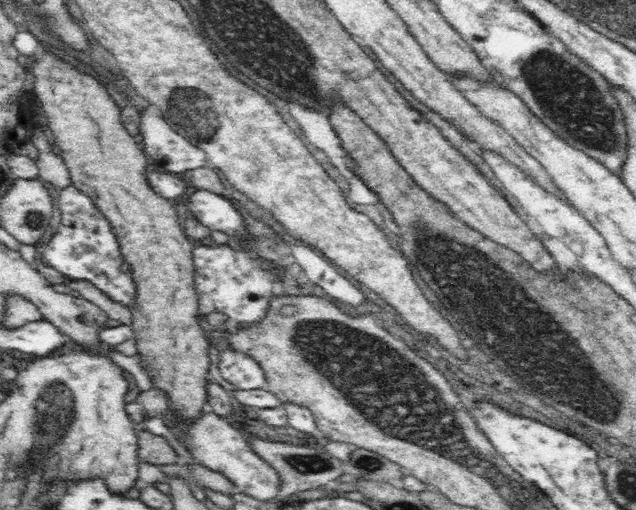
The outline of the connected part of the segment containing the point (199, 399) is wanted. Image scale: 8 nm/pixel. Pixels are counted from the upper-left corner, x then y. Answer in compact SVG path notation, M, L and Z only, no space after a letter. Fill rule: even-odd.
M46 54L42 60L34 62L32 74L36 76L34 94L36 94L36 98L40 100L42 110L44 110L44 112L40 114L40 122L42 122L44 128L50 132L52 144L56 144L56 146L60 148L60 158L62 158L64 164L68 166L72 186L78 188L78 190L82 190L86 196L90 196L90 198L92 198L92 204L94 204L94 206L106 216L106 220L112 224L114 232L118 234L120 254L122 254L124 262L130 264L130 276L132 276L132 280L134 280L134 284L136 284L136 306L132 308L132 332L134 332L134 342L136 342L136 346L138 346L138 360L140 360L142 366L148 366L148 368L146 368L146 376L150 378L152 386L154 386L156 390L160 390L160 392L166 396L168 410L170 410L170 406L174 406L174 410L178 410L178 412L180 412L182 416L186 416L186 418L200 418L200 414L202 414L202 410L204 410L204 404L208 402L208 390L206 390L206 386L208 386L208 382L210 382L212 378L210 378L210 374L208 374L208 372L210 372L210 358L208 358L208 356L210 356L210 352L208 352L208 350L210 350L210 342L204 338L200 320L196 318L196 316L198 316L198 296L196 296L196 288L194 288L194 280L192 280L194 266L192 266L192 262L190 262L190 248L194 248L194 244L188 242L188 238L182 236L182 234L166 234L166 232L180 232L180 226L178 226L178 220L176 220L176 210L174 210L174 206L170 204L168 198L158 196L158 194L150 188L150 184L148 184L148 180L146 180L146 174L148 174L148 172L146 172L146 156L144 156L144 152L138 148L138 144L132 140L132 136L128 136L128 132L120 126L120 112L118 112L114 100L110 98L112 94L106 92L106 90L102 88L102 84L98 84L92 76L82 76L82 74L74 72L68 64L56 60L52 54Z

